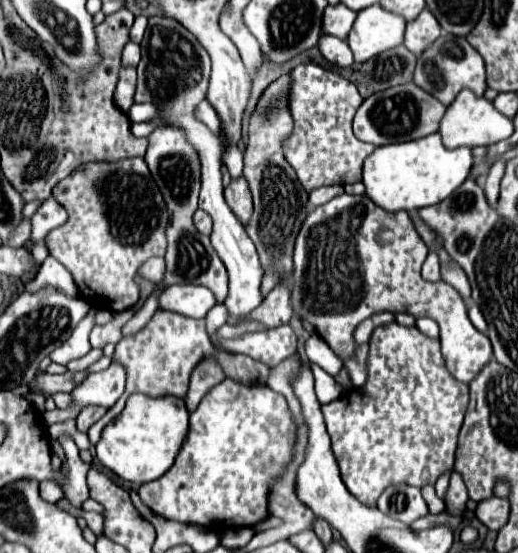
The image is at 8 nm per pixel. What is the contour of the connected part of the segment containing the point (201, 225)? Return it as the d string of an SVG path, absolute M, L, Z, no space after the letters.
M197 209L197 213L193 215L193 221L201 233L205 233L205 235L211 233L211 215L209 213L203 213L201 209Z

